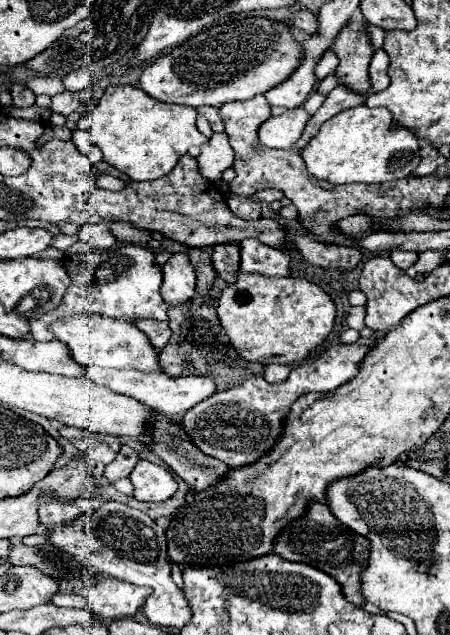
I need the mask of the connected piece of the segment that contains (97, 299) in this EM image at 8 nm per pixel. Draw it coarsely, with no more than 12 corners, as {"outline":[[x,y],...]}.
{"outline":[[138,244],[64,258],[72,284],[30,322],[100,314],[130,324],[168,320],[162,268]]}

